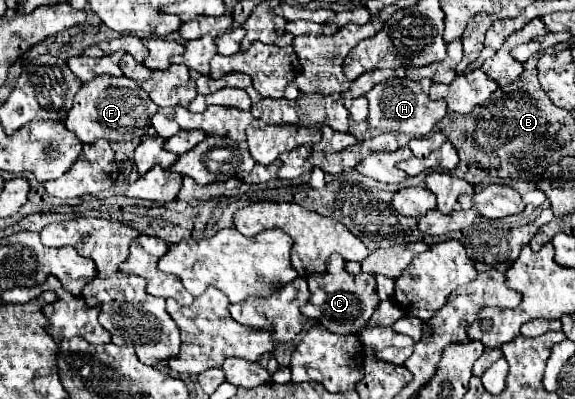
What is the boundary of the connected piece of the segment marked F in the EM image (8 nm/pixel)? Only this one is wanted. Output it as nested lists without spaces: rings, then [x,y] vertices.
[[[100,75],[90,83],[84,83],[78,91],[72,109],[66,117],[68,131],[74,131],[82,143],[94,143],[96,139],[114,141],[130,141],[136,133],[146,131],[150,127],[150,119],[156,115],[158,105],[138,87],[136,81],[128,77],[108,77]]]

